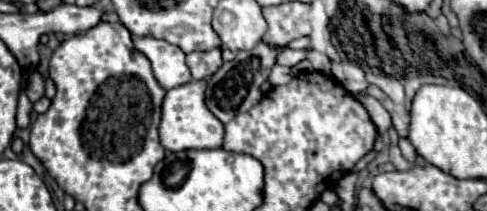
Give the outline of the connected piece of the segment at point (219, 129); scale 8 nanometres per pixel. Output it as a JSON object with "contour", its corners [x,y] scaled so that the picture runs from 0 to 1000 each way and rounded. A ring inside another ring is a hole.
{"contour":[[[388,384],[339,441],[326,583],[326,659],[339,706],[347,716],[441,706],[458,678],[458,583],[421,498],[421,422],[425,384]]]}

